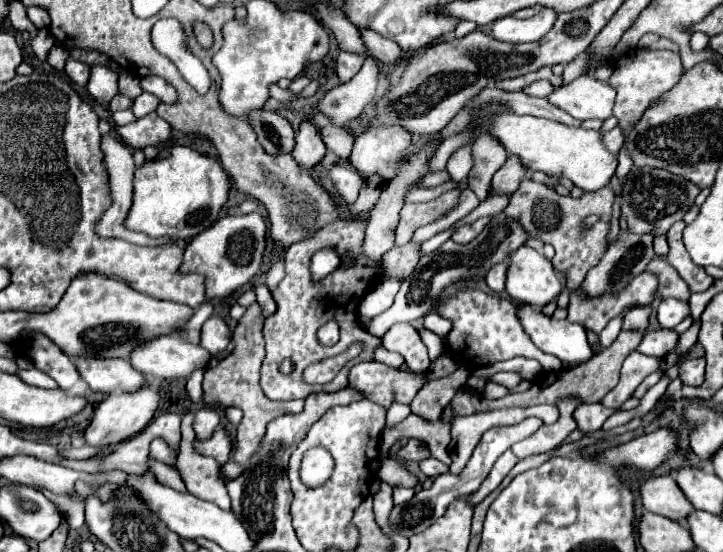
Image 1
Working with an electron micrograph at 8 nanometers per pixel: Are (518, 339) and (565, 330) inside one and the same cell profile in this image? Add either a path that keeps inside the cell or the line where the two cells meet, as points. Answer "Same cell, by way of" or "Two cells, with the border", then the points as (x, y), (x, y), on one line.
Two cells, with the border (518, 305), (517, 313), (520, 322), (523, 324), (524, 330), (530, 335), (532, 342), (542, 352), (560, 359), (565, 367)

